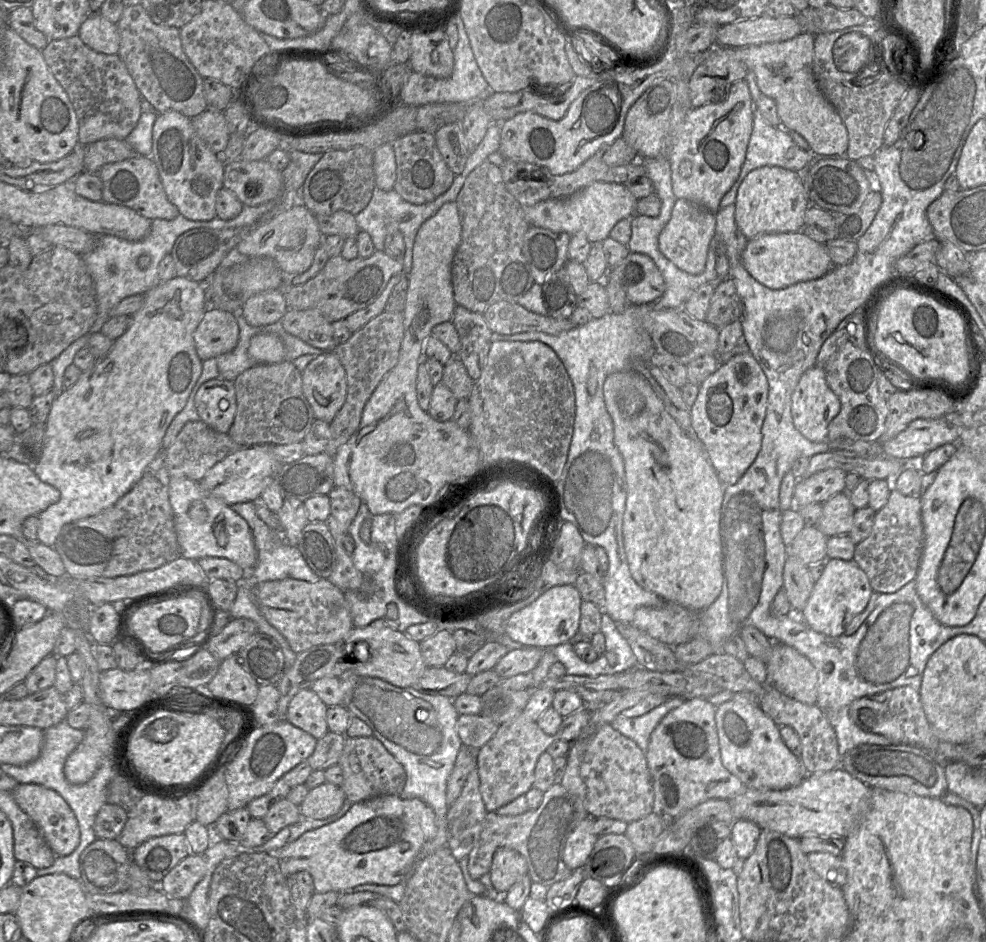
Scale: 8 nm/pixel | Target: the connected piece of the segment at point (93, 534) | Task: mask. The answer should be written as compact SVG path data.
M160 451L132 489L99 513L64 525L53 548L59 553L71 579L117 577L153 570L180 555L169 501L170 475Z

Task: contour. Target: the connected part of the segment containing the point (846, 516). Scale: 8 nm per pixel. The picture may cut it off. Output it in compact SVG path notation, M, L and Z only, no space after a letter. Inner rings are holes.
M841 492L822 504L822 514L815 526L828 538L848 535L853 526L855 511L849 493Z

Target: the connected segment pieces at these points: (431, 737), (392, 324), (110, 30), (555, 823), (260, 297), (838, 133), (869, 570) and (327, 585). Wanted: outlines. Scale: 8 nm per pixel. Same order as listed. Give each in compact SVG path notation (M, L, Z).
M346 674L341 679L343 691L343 706L351 713L364 721L376 737L394 758L404 767L407 779L400 797L403 799L421 799L429 805L436 816L437 832L417 855L417 863L430 856L435 850L447 846L447 812L446 802L447 781L454 767L457 755L462 748L461 740L457 733L457 720L459 717L453 705L453 699L442 695L424 694L412 687L401 688L394 686L380 678Z
M383 311L354 332L345 343L335 347L334 353L346 373L347 393L343 406L330 423L331 438L324 453L334 458L340 446L357 430L367 401L381 380L398 362L403 337L403 313Z
M90 13L79 28L78 36L92 50L107 55L119 51L119 32L117 25L111 23L100 13Z
M560 782L554 783L543 793L542 802L535 810L516 816L488 812L479 840L467 857L469 874L474 880L479 880L490 872L494 853L499 848L509 848L524 857L528 867L527 874L532 882L549 887L572 873L563 861L564 847L570 833L588 816L582 800L568 792Z
M267 290L247 299L238 315L251 326L263 326L280 321L287 310L283 292Z
M802 33L782 42L737 47L735 58L755 73L761 92L775 101L785 130L802 135L815 154L845 154L848 131L835 107L821 92L813 73L814 40L815 35Z
M891 488L885 506L876 512L870 535L856 545L853 561L865 572L873 591L894 593L916 577L924 545L924 532L921 518L920 497L909 497Z
M294 578L264 581L253 587L253 599L264 618L287 639L295 653L303 652L315 645L342 641L354 627L344 591L328 579L321 578L315 583Z

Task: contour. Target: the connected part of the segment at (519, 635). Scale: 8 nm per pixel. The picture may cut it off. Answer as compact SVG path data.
M557 585L542 593L529 605L510 615L505 633L515 642L542 649L569 642L579 630L582 598L574 585Z

